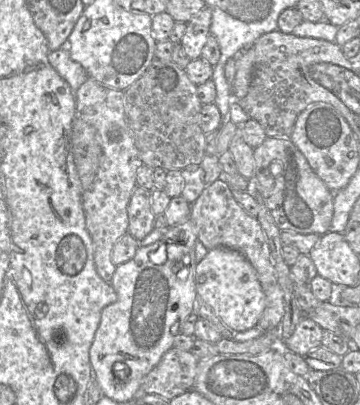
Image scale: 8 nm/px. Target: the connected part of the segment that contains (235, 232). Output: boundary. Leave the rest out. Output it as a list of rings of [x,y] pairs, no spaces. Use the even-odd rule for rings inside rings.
[[[217,179],[206,185],[196,201],[191,203],[190,220],[196,227],[198,241],[208,250],[217,247],[232,249],[241,253],[251,263],[265,294],[265,309],[257,326],[263,331],[278,329],[284,315],[283,291],[278,284],[269,246],[257,218],[237,203],[226,182]]]

